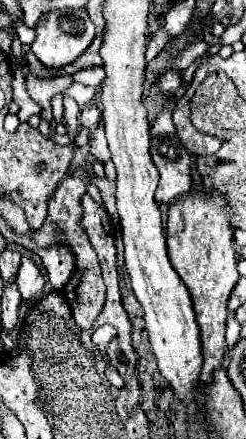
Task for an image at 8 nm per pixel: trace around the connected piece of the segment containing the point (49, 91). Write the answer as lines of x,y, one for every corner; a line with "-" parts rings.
27,73
27,79
25,79
25,89
27,89
29,97
43,107
45,119
49,123
51,121
51,97
55,93
61,93
69,85
71,85
71,81
67,75
65,77
53,77
53,79
41,79
41,77

